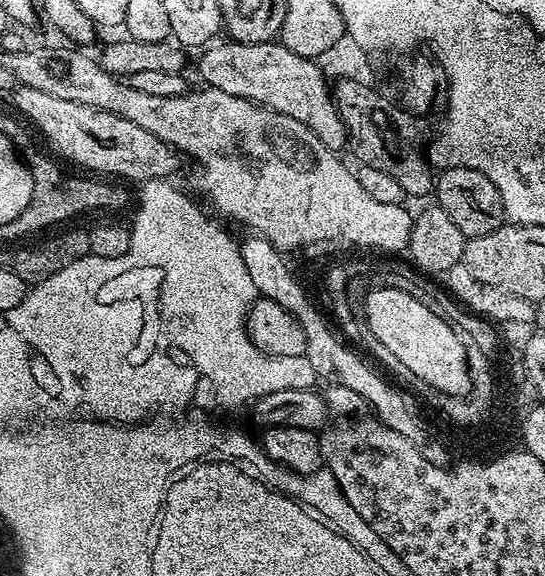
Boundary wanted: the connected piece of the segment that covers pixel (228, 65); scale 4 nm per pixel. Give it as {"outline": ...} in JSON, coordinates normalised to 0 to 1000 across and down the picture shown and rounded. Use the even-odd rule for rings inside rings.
{"outline":[[[510,71],[495,75],[396,73],[371,90],[365,102],[365,130],[378,149],[428,161],[428,168],[455,172],[481,186],[501,189],[552,210],[594,248],[606,262],[628,264],[639,253],[637,219],[622,201],[609,153],[600,151],[587,111],[576,102],[545,99]]]}

